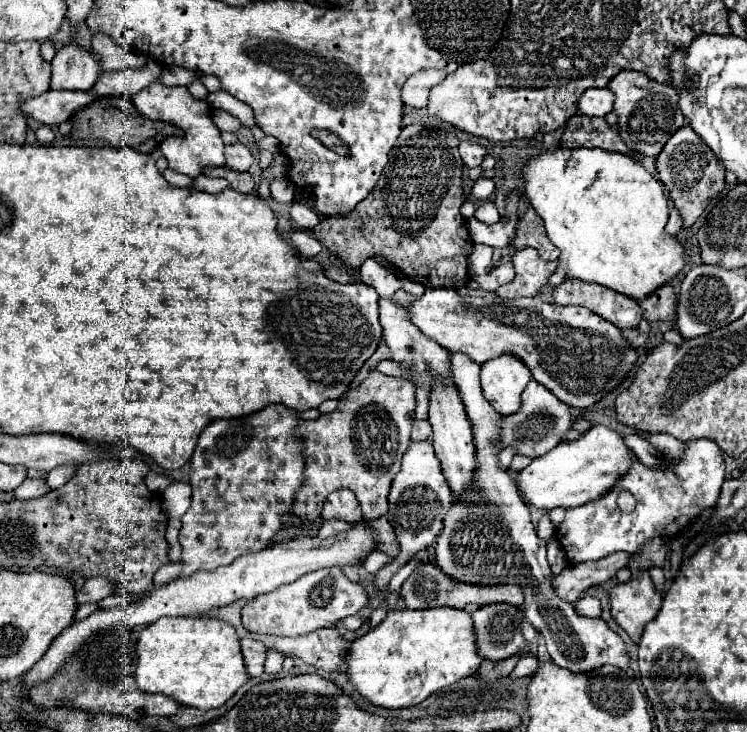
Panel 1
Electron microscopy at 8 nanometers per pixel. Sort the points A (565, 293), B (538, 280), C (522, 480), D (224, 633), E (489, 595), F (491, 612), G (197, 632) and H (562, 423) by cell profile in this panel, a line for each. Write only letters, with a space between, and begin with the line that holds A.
A
B
C
D G
E
F
H

